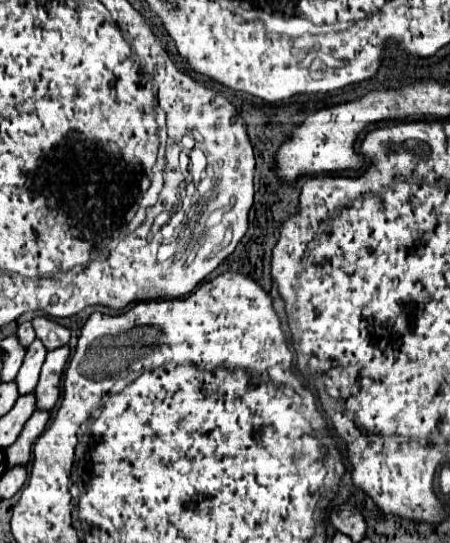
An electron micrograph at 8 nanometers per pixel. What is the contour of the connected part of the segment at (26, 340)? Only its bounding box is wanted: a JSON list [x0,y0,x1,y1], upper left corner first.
[16,323,36,347]

